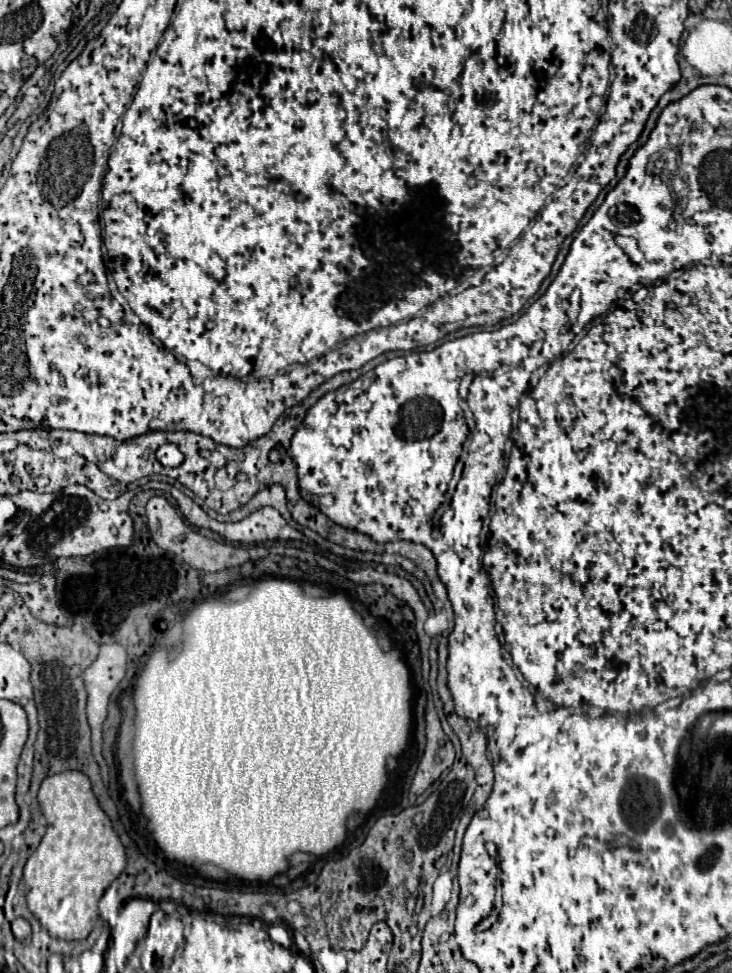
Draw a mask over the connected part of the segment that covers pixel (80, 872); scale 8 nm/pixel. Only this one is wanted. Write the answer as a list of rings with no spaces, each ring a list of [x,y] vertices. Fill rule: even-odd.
[[[82,772],[46,778],[38,790],[38,802],[48,828],[24,866],[28,910],[52,938],[84,940],[98,920],[98,900],[126,866],[126,852]]]

